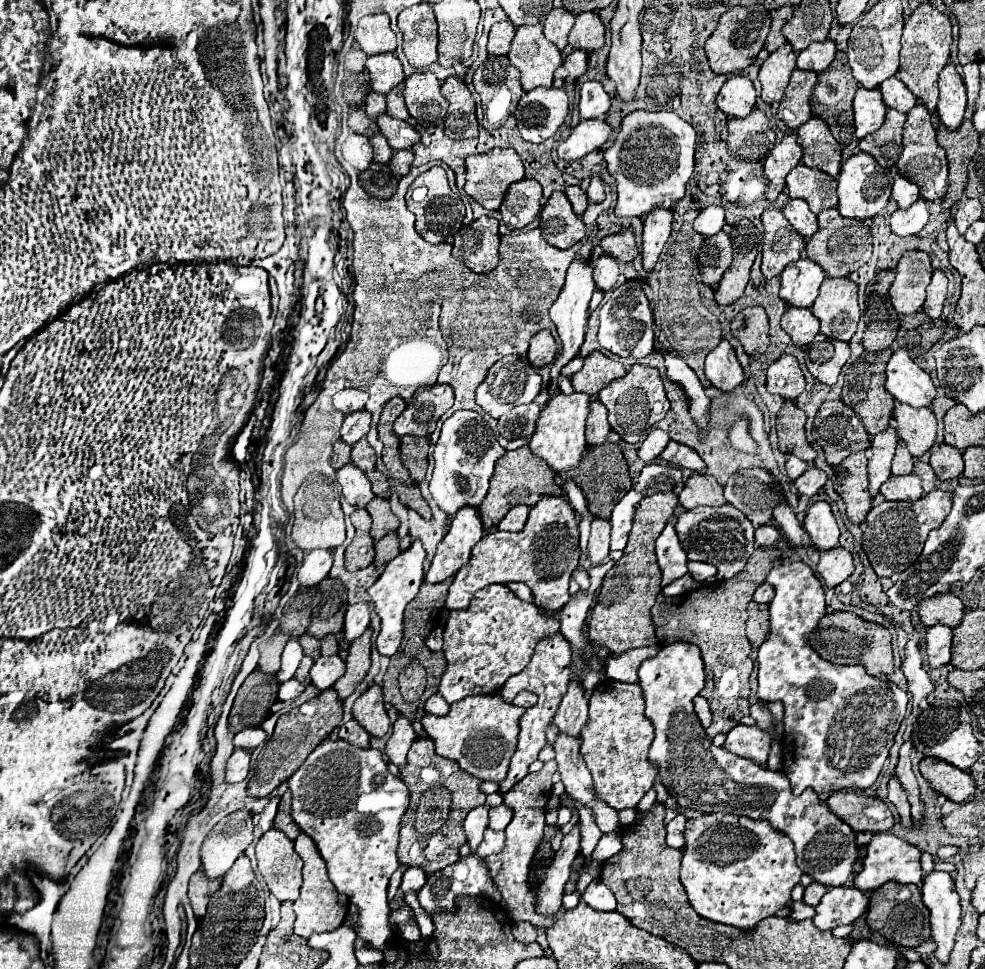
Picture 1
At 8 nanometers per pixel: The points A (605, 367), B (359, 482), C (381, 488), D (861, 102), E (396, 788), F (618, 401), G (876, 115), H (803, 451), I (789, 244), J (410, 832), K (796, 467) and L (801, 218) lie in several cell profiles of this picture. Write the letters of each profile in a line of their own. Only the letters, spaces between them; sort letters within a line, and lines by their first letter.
A
B
C
D G
E
F
H
I
J
K
L

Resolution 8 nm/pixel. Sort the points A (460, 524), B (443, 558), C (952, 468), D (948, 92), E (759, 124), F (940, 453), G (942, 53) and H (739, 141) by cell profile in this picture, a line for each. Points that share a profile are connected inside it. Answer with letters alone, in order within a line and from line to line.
A B
C F
D
E H
G

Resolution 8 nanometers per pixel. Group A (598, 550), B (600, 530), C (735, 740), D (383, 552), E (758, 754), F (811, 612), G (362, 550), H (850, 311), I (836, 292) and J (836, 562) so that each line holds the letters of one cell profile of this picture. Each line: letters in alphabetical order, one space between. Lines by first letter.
A B
C E
D
F
G
H I
J

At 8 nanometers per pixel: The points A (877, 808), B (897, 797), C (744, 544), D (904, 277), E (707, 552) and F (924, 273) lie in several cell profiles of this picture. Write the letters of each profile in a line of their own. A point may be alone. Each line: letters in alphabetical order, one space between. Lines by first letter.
A
B
C E
D F

